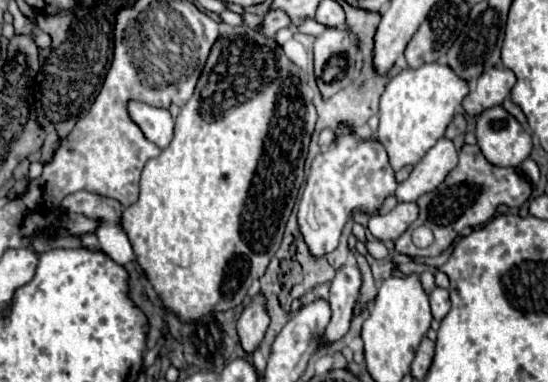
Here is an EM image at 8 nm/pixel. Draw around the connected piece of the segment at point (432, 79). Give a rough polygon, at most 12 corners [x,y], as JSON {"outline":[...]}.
{"outline":[[449,65],[407,67],[379,99],[395,171],[423,159],[469,83]]}

